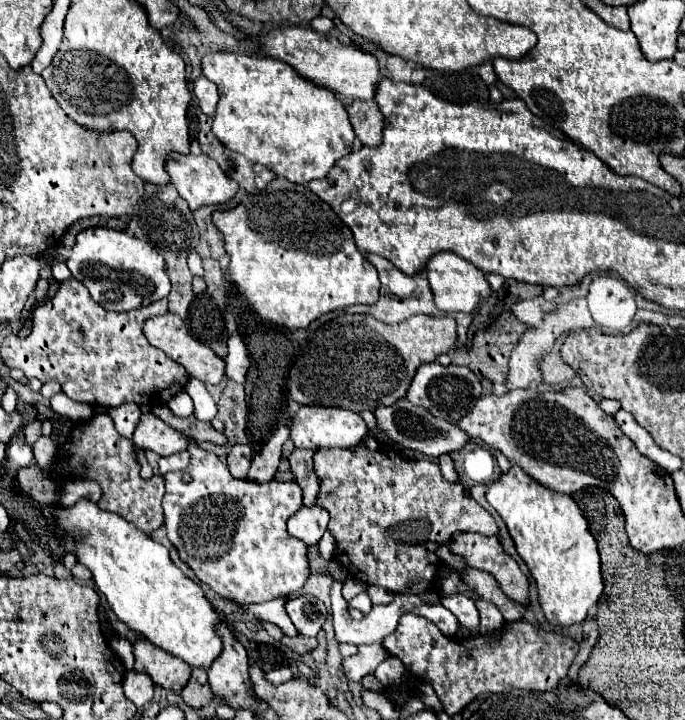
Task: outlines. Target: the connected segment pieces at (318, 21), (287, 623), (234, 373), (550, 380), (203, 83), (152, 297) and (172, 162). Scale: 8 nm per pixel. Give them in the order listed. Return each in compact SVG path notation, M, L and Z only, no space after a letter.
M316 16L316 18L312 18L310 26L312 26L312 30L316 30L316 32L330 32L330 30L334 28L334 22L332 22L330 18Z
M278 596L270 602L264 602L264 604L252 604L252 606L248 606L246 612L254 618L258 618L258 616L264 620L268 618L268 622L276 624L286 636L298 636L298 630L294 628L292 620L288 618L288 612L284 608L286 600L288 600L288 596Z
M232 334L228 340L228 356L224 358L226 368L224 368L224 376L234 380L234 382L244 382L244 376L250 368L250 358L248 358L248 350L244 346L244 342L240 340L238 334Z
M558 338L554 342L552 350L540 362L540 372L542 372L544 384L558 384L558 382L572 380L576 376L576 372L572 368L568 368L566 362L562 362L562 358L558 354L558 346L562 346L562 338Z
M198 76L192 84L194 94L198 98L198 106L206 116L214 116L216 104L218 104L218 88L214 82L210 82L206 76Z
M86 228L76 236L76 244L66 252L66 266L76 280L80 280L90 296L114 312L128 312L166 298L170 292L170 278L166 274L164 258L146 242L128 232L112 228Z
M172 152L166 158L166 172L170 174L170 182L174 182L174 188L178 190L178 194L188 202L190 210L196 210L208 204L224 204L238 192L238 184L232 178L228 178L222 172L222 168L206 154L184 156L184 154Z

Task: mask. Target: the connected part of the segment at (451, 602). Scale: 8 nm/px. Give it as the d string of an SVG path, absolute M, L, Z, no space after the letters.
M444 596L442 604L466 626L472 634L478 634L478 610L468 596Z

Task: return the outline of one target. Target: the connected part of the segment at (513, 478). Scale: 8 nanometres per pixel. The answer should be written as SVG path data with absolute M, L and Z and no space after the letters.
M516 464L488 486L486 500L504 518L518 554L536 578L544 616L560 626L584 622L602 596L604 584L598 546L576 500L568 494L548 490Z

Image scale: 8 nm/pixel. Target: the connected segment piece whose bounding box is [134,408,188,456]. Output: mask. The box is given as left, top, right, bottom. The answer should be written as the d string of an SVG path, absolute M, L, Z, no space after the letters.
M142 408L142 420L134 432L134 444L142 450L154 450L160 456L168 456L186 450L188 438L156 418L148 408Z

